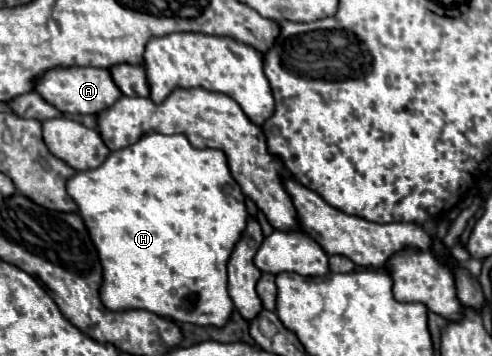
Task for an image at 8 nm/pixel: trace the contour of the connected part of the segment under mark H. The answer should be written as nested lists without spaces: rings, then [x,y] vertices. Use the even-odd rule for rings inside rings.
[[[147,134],[143,136],[137,144],[115,150],[109,154],[109,158],[105,160],[105,164],[101,164],[95,170],[87,170],[87,172],[77,172],[69,182],[67,182],[67,192],[69,196],[75,200],[75,204],[79,206],[79,214],[83,216],[87,230],[91,234],[91,240],[99,252],[99,260],[103,264],[103,288],[101,288],[101,300],[103,304],[113,310],[113,312],[125,312],[125,310],[149,310],[157,316],[175,320],[175,322],[189,322],[189,324],[197,324],[197,326],[215,326],[215,328],[223,328],[229,318],[231,312],[235,310],[229,294],[227,294],[227,260],[231,258],[231,248],[235,248],[235,244],[241,240],[243,228],[247,226],[247,208],[245,208],[245,194],[241,192],[241,188],[237,188],[235,180],[231,178],[229,172],[229,164],[227,164],[227,156],[221,150],[215,148],[193,148],[191,142],[187,140],[187,136],[183,134],[173,134],[173,136],[165,136],[165,134]],[[223,184],[231,184],[235,186],[233,192],[233,204],[229,200],[229,196],[223,194]]]

